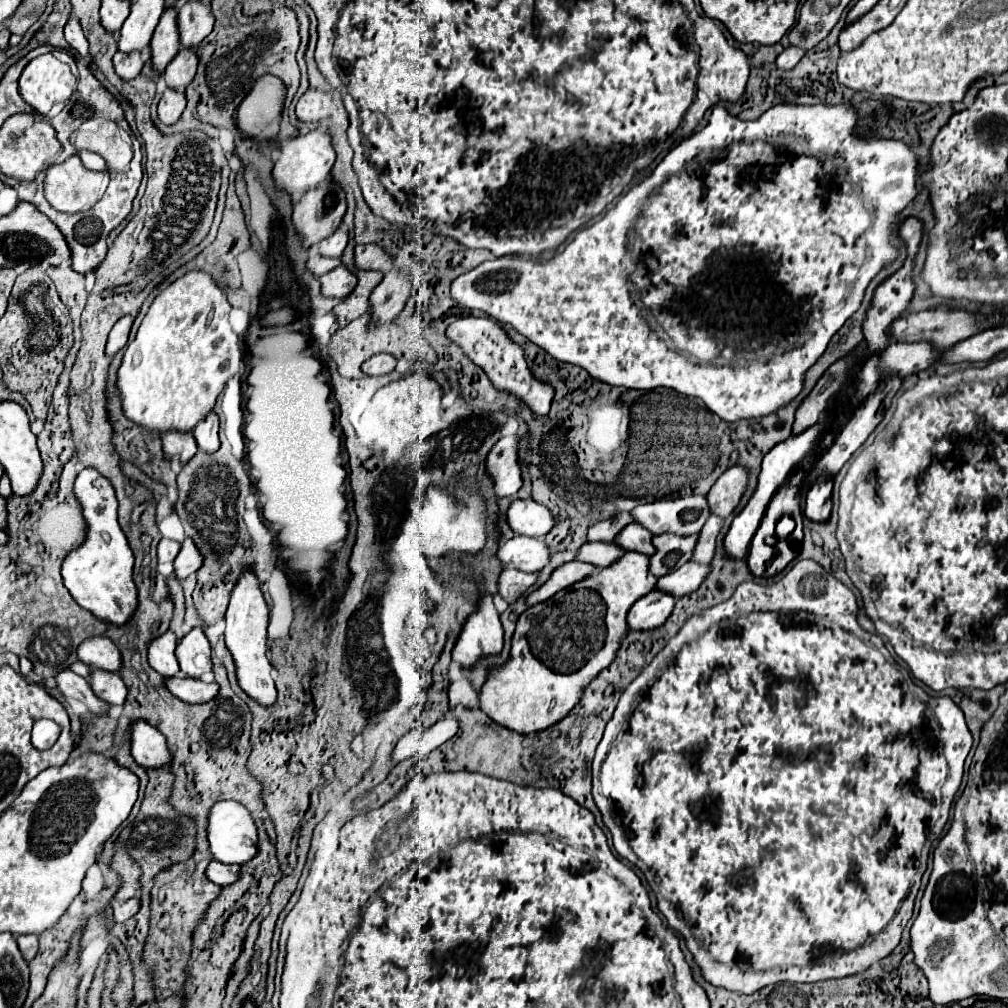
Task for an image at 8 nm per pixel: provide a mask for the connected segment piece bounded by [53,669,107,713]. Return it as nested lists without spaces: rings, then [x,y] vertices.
[[[67,669],[67,671],[61,671],[53,681],[55,681],[59,693],[61,693],[67,701],[77,699],[77,701],[85,703],[87,709],[93,711],[93,713],[101,713],[101,711],[107,707],[107,703],[99,701],[99,699],[93,695],[87,679],[75,675],[75,673],[69,671],[69,669]]]

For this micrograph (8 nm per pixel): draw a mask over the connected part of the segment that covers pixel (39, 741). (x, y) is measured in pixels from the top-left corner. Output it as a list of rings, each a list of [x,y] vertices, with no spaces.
[[[39,719],[33,727],[33,745],[37,749],[47,749],[59,737],[59,725],[51,719]]]

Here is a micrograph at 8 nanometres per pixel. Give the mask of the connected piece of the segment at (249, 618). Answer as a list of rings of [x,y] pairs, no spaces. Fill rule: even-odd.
[[[243,573],[231,591],[231,601],[225,613],[225,645],[235,663],[235,675],[239,687],[261,707],[275,703],[275,683],[271,677],[273,665],[267,657],[267,603],[259,591],[259,581],[253,573]]]

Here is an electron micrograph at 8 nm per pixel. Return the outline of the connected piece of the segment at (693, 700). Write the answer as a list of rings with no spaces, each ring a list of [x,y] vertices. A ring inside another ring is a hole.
[[[797,561],[795,569],[783,575],[777,583],[763,585],[758,580],[742,583],[730,599],[721,605],[693,615],[682,626],[679,635],[673,637],[667,647],[657,653],[649,667],[631,683],[631,687],[625,689],[596,748],[591,768],[592,795],[603,815],[605,827],[615,839],[615,851],[637,865],[643,875],[654,875],[649,885],[657,895],[659,911],[665,915],[667,925],[685,937],[687,949],[693,953],[703,977],[717,987],[739,993],[755,993],[765,985],[775,985],[781,981],[815,983],[861,973],[887,957],[901,941],[901,933],[912,916],[921,878],[927,869],[930,847],[940,837],[949,819],[953,795],[959,791],[963,765],[973,745],[965,715],[953,699],[949,701],[947,696],[931,697],[913,682],[909,671],[905,671],[890,655],[883,637],[865,631],[857,623],[857,611],[857,597],[813,561]],[[789,609],[805,609],[809,613],[785,613]],[[609,802],[615,805],[615,811],[621,815],[619,819],[623,821],[621,825],[629,837],[629,843],[625,833],[617,827],[615,817],[605,809],[609,807]],[[635,855],[649,867],[646,873],[643,869],[645,865]]]

